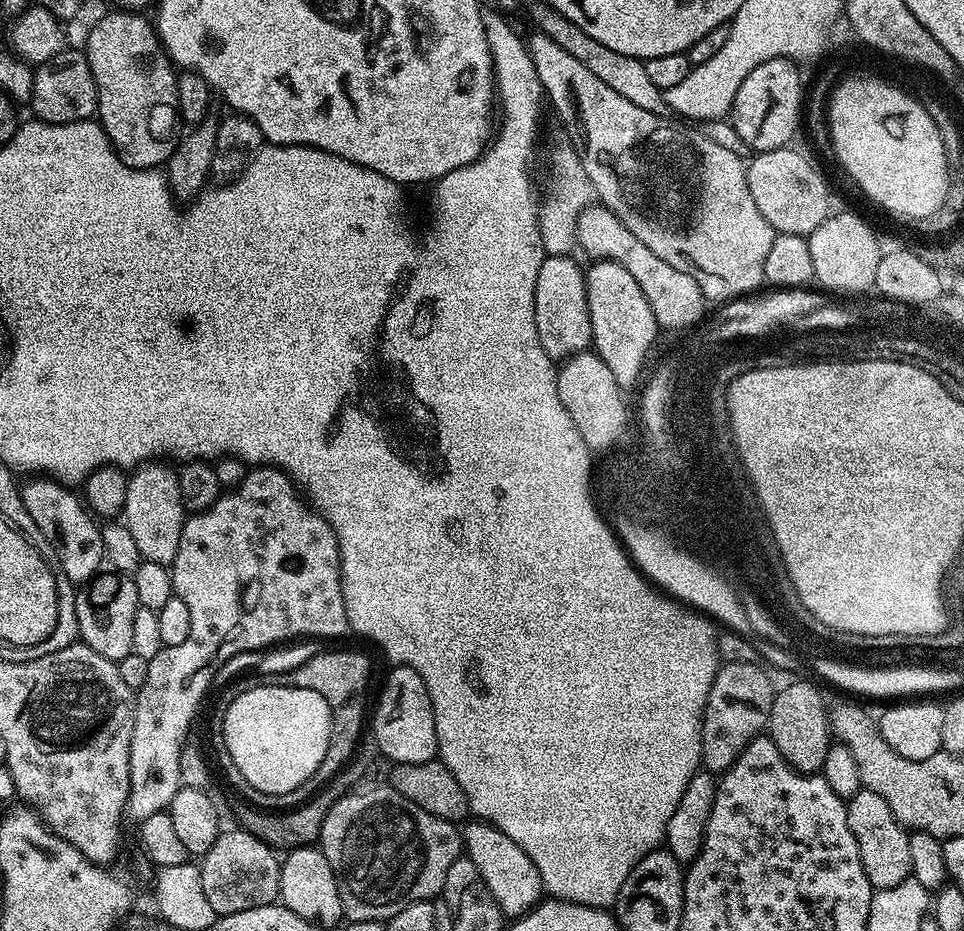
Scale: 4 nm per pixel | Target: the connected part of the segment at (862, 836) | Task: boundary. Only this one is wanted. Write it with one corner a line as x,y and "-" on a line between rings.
861,786
858,794
851,796
846,803
850,834
854,834
854,842
858,842
862,870
866,870
866,878
873,889
898,886
898,882
909,879
912,875
912,867
908,832
904,825
899,824
894,818
890,806
886,806
886,801
879,794
874,794
874,790
866,790

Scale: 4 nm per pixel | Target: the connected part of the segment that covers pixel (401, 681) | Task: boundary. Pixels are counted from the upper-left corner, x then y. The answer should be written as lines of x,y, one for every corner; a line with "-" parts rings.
396,666
384,680
380,688
380,701
376,704
376,713
370,716
370,736
375,740
381,757
389,756
392,764
413,764
435,760
438,756
436,743
436,727
434,726
434,710
430,706
430,694
426,690
426,682
413,668

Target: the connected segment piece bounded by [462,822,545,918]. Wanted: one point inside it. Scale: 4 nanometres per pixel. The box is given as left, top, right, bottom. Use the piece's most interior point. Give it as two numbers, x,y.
517,887

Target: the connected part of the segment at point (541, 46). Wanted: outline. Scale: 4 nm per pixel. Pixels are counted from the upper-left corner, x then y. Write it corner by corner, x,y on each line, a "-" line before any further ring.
536,30
532,34
526,43
534,70
538,70
538,82
544,88
550,108
564,119
569,134
577,140
572,139
578,145
582,166
593,183
595,199
609,208
638,242
650,246
662,262
690,274
690,278
698,282
705,301
729,302
755,293
755,288
765,283
766,254
770,254
770,246
778,233
762,218
762,210
754,206
745,161
710,142
687,123
659,117
634,106
606,86
589,67
560,49
546,33

